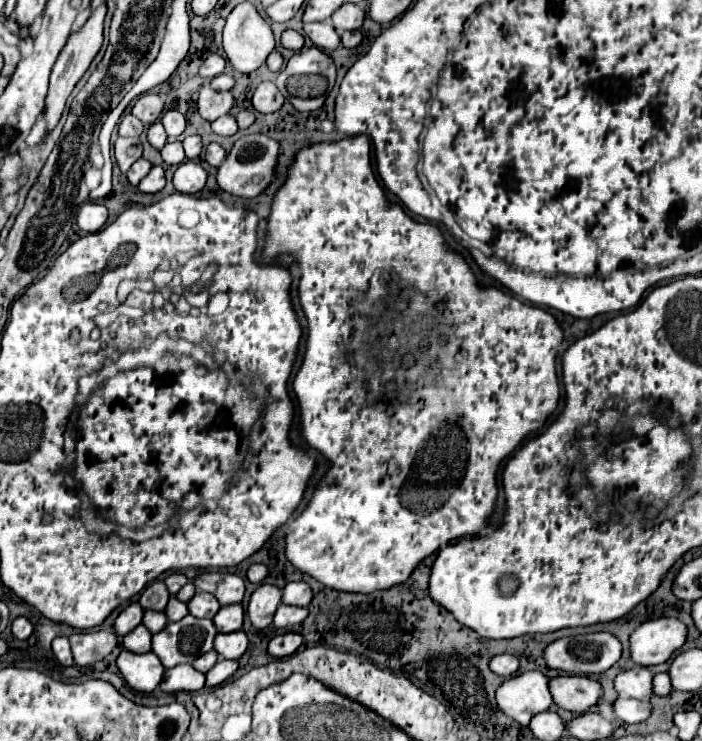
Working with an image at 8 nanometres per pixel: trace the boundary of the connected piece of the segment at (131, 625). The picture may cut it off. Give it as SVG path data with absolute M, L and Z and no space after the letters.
M138 602L130 604L124 612L120 612L120 616L114 622L116 634L118 636L126 636L128 632L132 632L142 622L142 616L144 616L144 608Z

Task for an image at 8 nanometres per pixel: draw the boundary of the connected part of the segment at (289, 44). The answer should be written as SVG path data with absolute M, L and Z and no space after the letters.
M286 30L282 34L282 46L288 50L300 50L304 46L304 36L296 30Z

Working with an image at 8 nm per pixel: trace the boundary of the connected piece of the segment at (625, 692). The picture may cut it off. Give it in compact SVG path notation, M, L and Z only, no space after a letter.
M636 666L632 670L620 672L616 676L616 680L614 680L614 686L616 686L616 690L618 690L618 694L622 698L644 700L644 698L652 698L654 696L652 678L654 678L654 674L648 668Z

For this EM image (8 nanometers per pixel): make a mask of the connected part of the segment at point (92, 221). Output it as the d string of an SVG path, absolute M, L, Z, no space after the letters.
M84 202L78 212L78 226L84 232L96 232L100 230L108 220L108 208L98 202Z

